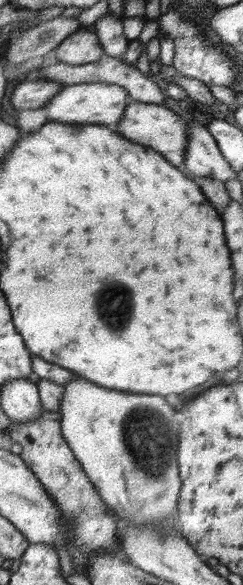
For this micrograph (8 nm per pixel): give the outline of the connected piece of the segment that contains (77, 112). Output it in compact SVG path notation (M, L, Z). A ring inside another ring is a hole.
M98 82L65 86L58 95L54 95L42 108L45 110L47 119L55 122L106 124L115 128L119 119L124 115L124 109L128 104L128 94L122 86Z

